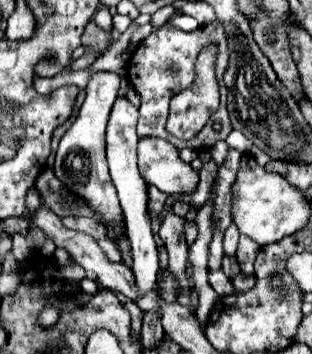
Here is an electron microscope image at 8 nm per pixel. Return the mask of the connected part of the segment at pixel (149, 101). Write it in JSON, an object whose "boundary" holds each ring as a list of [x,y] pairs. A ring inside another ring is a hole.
{"boundary":[[[219,20],[215,22],[201,26],[195,32],[183,32],[183,30],[175,30],[175,28],[169,28],[169,26],[161,26],[159,30],[151,32],[135,50],[135,54],[131,56],[129,60],[129,68],[127,68],[127,76],[129,76],[129,82],[133,84],[133,88],[137,90],[137,94],[141,96],[141,116],[139,116],[139,124],[137,124],[137,134],[139,138],[147,138],[147,136],[155,136],[155,138],[163,138],[163,140],[169,140],[171,144],[175,144],[179,150],[181,148],[191,148],[191,150],[207,150],[211,148],[217,140],[225,140],[227,134],[233,130],[231,128],[231,122],[229,122],[229,112],[227,112],[227,90],[225,90],[225,84],[223,84],[223,74],[229,66],[229,52],[227,52],[227,36],[222,28],[222,24]],[[211,42],[217,42],[219,44],[219,60],[217,60],[217,80],[219,80],[219,86],[221,86],[221,106],[219,110],[213,114],[209,122],[203,127],[201,132],[191,138],[191,140],[177,140],[173,138],[167,130],[165,130],[165,124],[167,124],[167,114],[169,114],[169,100],[177,94],[177,90],[183,90],[189,86],[191,80],[191,68],[195,66],[195,62],[201,50],[207,47],[207,44]],[[219,120],[223,124],[223,130],[221,132],[215,132],[213,130],[213,122]]]}

